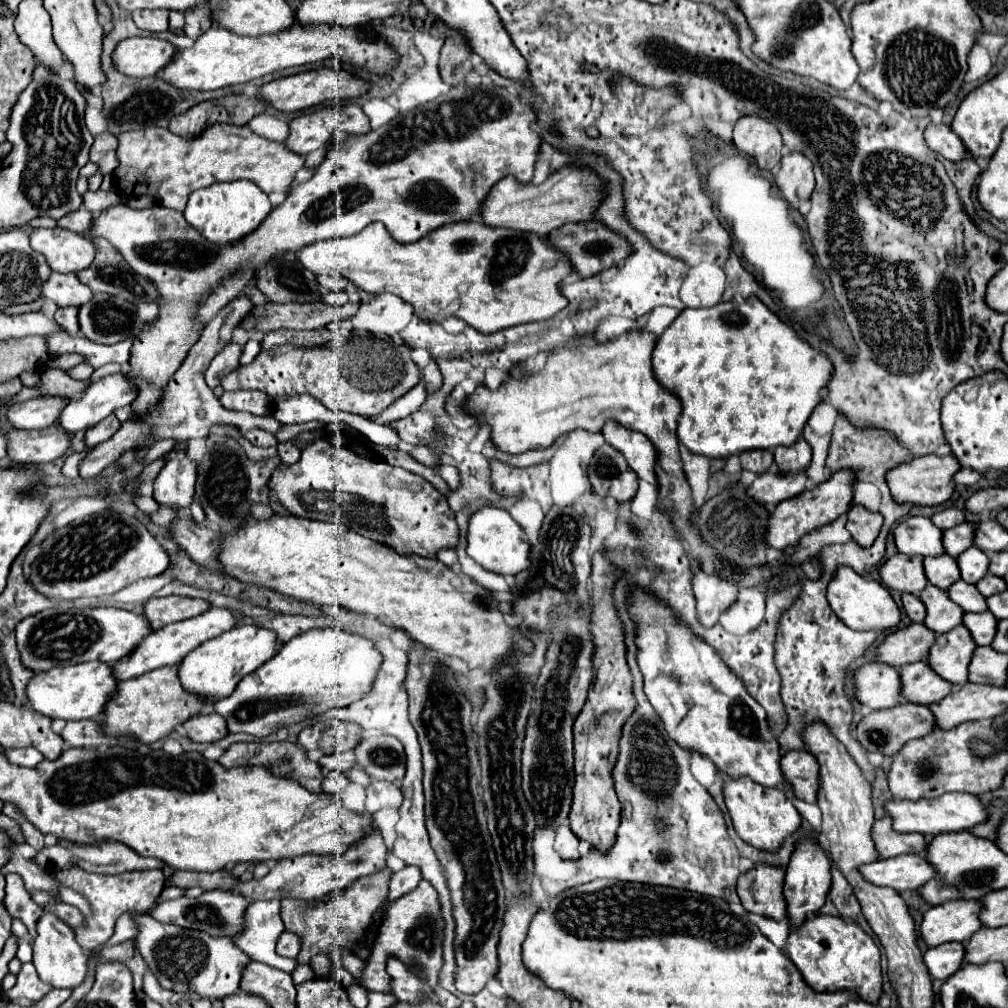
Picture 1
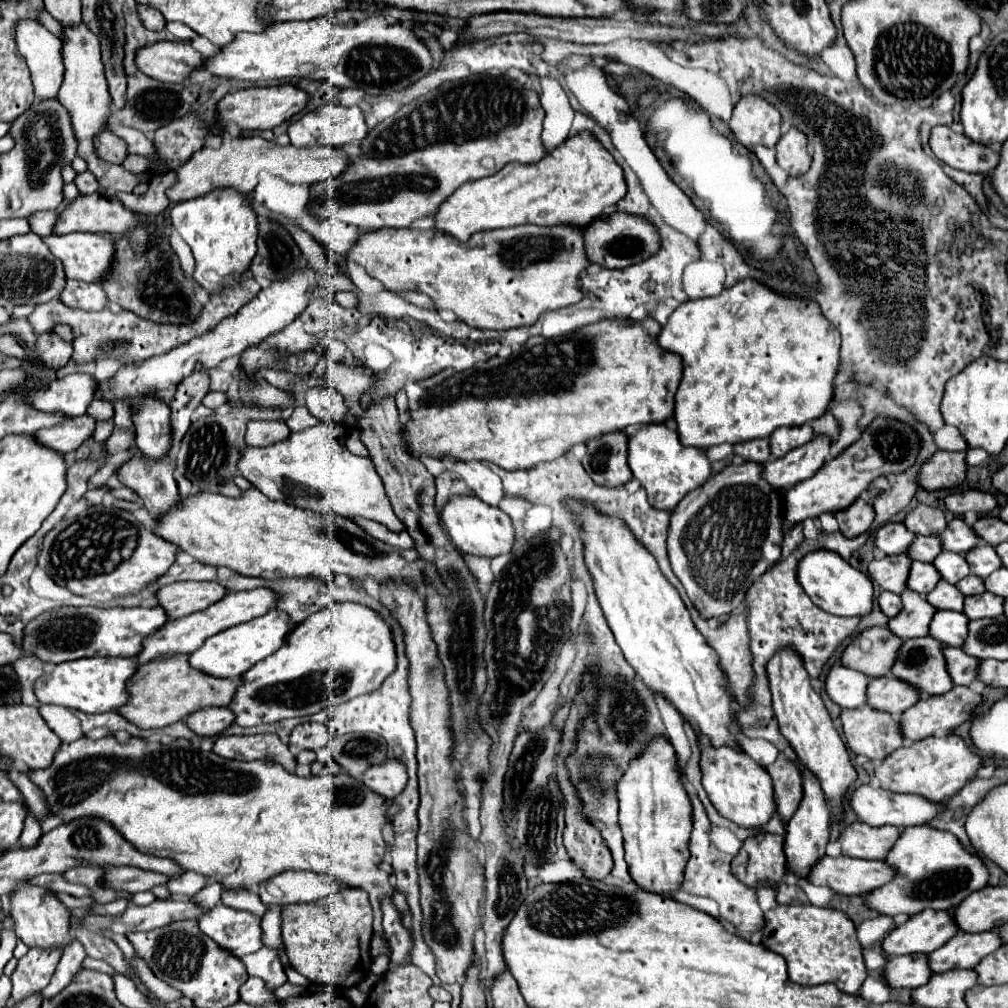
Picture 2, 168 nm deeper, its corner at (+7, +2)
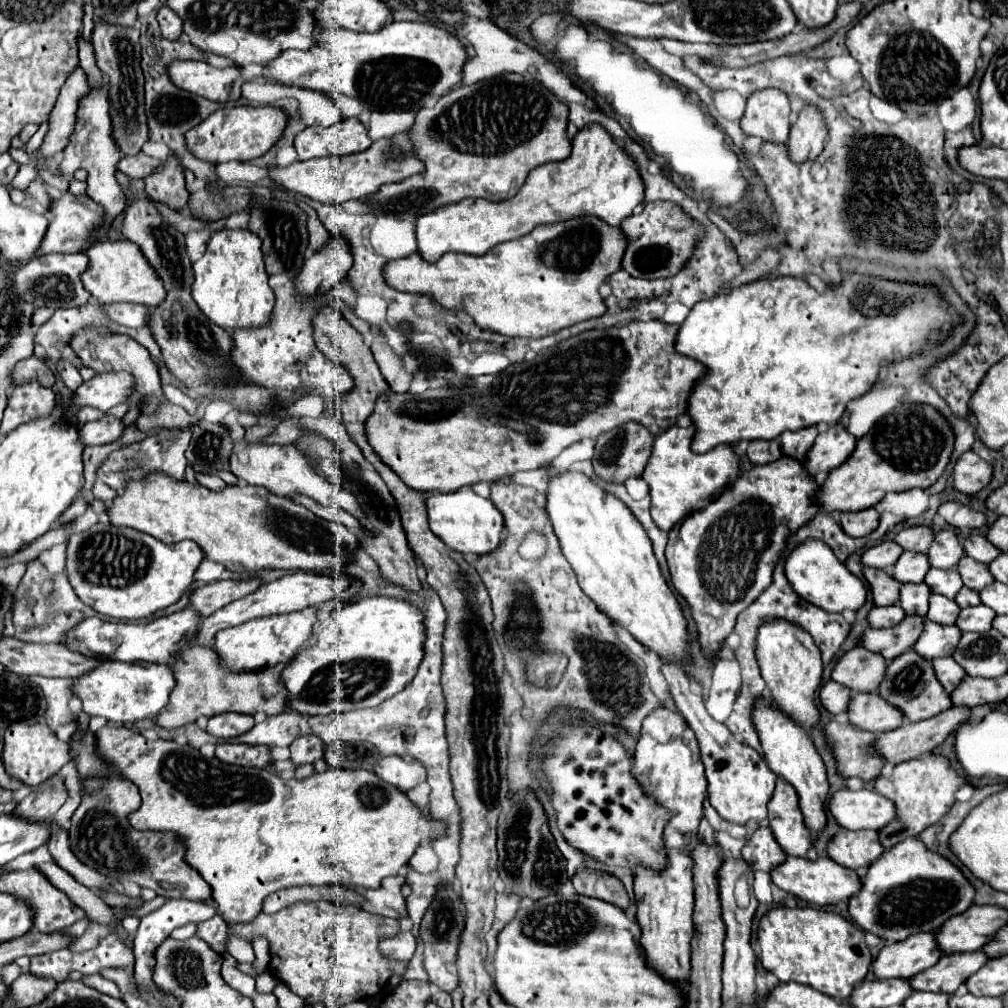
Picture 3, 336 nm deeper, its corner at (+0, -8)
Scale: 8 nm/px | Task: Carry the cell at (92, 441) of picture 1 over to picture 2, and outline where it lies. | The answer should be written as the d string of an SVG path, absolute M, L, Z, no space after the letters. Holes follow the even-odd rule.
M95 398L89 408L87 408L87 414L95 416L97 420L107 420L113 416L113 404L111 402L105 402L103 398Z

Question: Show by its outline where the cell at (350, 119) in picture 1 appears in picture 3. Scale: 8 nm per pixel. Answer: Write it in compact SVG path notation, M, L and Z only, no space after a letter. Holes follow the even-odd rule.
M354 116L340 120L328 128L308 126L294 138L298 160L318 156L346 156L354 152L364 152L370 146L372 140L368 136L368 130Z

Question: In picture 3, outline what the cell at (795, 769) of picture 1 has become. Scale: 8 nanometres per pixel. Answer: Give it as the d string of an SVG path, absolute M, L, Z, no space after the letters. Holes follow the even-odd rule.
M778 780L776 784L776 792L768 802L768 820L784 852L790 856L806 858L806 852L812 846L812 836L802 820L798 794L786 780Z

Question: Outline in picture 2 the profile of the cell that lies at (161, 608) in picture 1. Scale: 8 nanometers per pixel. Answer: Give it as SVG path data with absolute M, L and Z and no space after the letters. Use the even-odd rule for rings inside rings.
M173 582L157 592L159 604L165 608L167 616L179 618L189 616L197 610L205 610L227 594L225 586L219 582Z

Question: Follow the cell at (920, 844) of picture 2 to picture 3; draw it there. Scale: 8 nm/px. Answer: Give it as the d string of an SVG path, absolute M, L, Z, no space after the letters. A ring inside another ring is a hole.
M908 838L890 848L886 854L882 854L874 864L870 864L868 874L862 878L862 890L852 896L848 902L848 910L852 918L858 922L858 926L866 932L874 932L876 936L884 940L906 940L910 934L916 932L936 932L948 918L962 914L972 906L972 898L976 896L976 890L972 882L956 868L948 858L928 850L922 840L918 838Z

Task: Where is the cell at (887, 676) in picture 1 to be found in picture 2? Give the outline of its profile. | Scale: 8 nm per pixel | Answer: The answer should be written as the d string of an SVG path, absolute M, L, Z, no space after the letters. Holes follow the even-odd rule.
M835 664L827 674L825 690L841 708L859 708L865 704L865 684L869 684L865 674Z

